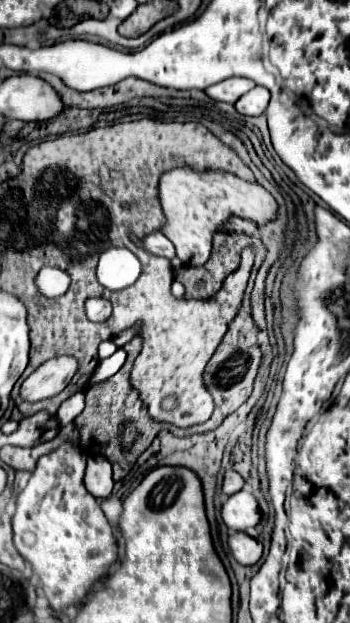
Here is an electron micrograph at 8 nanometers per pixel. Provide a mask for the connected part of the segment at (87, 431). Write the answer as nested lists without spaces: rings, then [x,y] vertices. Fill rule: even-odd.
[[[131,339],[129,343],[123,345],[125,353],[127,353],[127,361],[125,365],[107,381],[103,383],[97,383],[97,385],[91,385],[87,389],[87,397],[85,397],[85,409],[79,417],[75,417],[75,425],[81,433],[81,449],[85,451],[85,455],[101,455],[101,457],[107,457],[113,465],[113,479],[119,481],[123,479],[131,465],[135,463],[135,459],[151,445],[151,441],[155,439],[155,435],[161,431],[161,423],[153,421],[147,413],[147,407],[145,403],[139,399],[139,393],[137,389],[131,385],[131,379],[129,379],[129,373],[133,369],[133,361],[135,357],[139,355],[139,349],[141,349],[141,341],[139,339]],[[125,421],[131,421],[135,423],[137,427],[137,439],[135,439],[135,453],[125,453],[123,451],[123,437],[121,437],[121,429],[123,429],[123,423]]]

